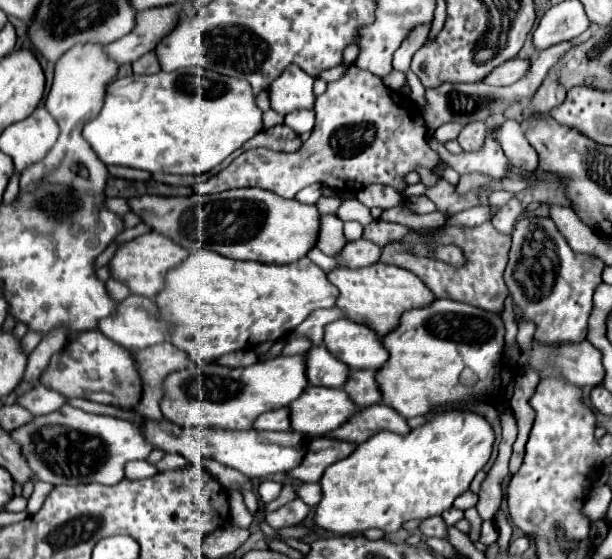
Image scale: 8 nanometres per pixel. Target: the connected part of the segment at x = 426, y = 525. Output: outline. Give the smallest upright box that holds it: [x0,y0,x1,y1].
[420,516,448,538]

